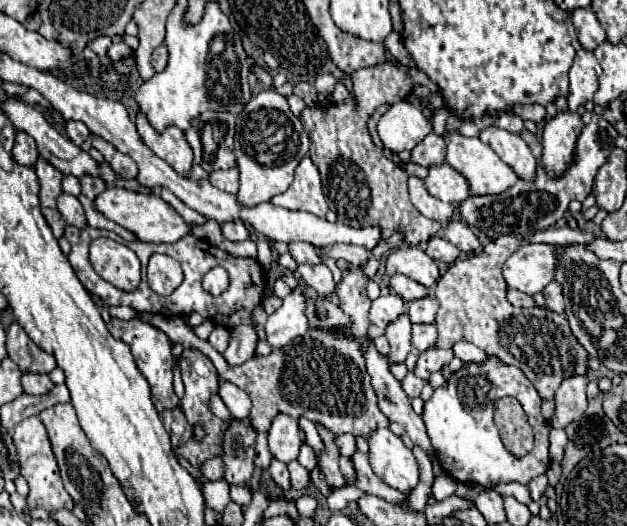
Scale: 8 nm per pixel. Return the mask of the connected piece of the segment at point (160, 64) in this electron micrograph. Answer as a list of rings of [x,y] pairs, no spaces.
[[[162,44],[152,52],[152,66],[156,72],[162,72],[166,68],[166,62],[168,62],[168,48]]]

